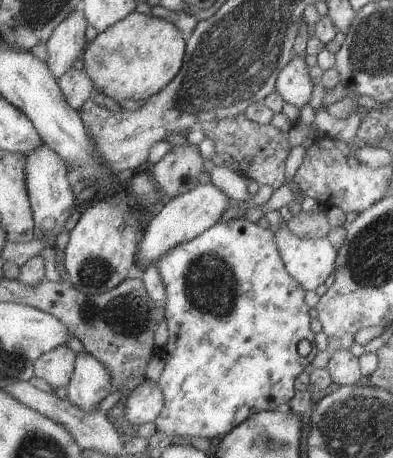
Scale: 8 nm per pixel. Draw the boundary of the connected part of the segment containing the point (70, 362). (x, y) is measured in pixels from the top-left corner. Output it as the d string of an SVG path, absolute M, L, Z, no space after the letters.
M67 346L42 353L32 364L32 375L47 382L54 390L65 387L74 370L76 354Z

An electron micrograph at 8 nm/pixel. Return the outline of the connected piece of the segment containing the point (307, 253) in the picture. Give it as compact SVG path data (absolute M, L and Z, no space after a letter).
M286 224L273 230L273 242L283 262L285 271L293 278L304 291L315 291L319 285L323 285L326 278L334 272L337 258L337 250L333 248L327 238L301 239L289 232Z

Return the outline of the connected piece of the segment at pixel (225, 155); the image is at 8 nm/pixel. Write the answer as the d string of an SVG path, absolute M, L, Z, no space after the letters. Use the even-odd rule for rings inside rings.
M243 113L219 121L201 122L196 128L213 141L215 150L210 161L214 166L241 172L247 180L254 181L259 187L269 185L275 190L284 184L284 162L291 149L287 133L273 128L270 124L259 125L250 122Z

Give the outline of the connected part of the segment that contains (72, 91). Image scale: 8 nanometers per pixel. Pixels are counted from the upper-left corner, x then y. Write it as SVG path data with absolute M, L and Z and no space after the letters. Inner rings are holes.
M74 68L65 70L65 74L61 74L56 82L69 107L77 112L94 92L89 76Z

